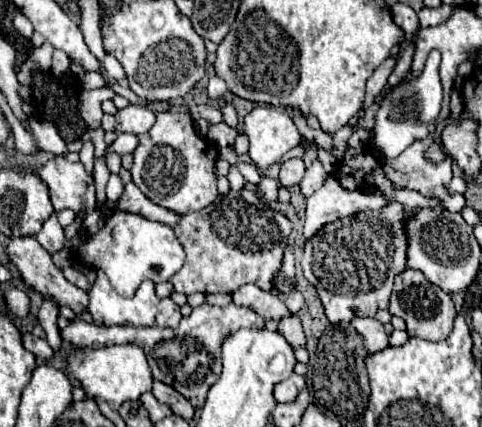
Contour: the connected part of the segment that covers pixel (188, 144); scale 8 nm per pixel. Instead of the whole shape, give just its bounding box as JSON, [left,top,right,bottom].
[130,111,218,215]

